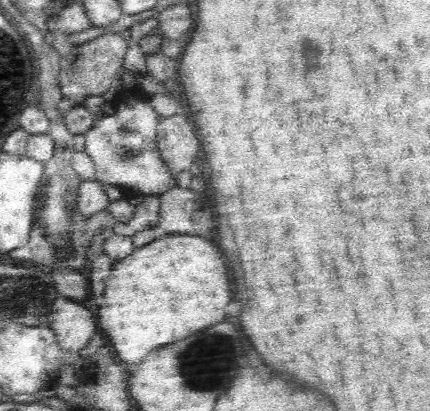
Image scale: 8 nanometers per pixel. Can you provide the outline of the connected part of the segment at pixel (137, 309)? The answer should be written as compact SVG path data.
M163 234L147 245L134 249L113 266L103 293L105 301L94 307L99 327L107 335L120 363L141 363L147 353L157 347L181 341L199 329L225 319L225 307L231 301L231 287L227 267L219 247L199 235Z

